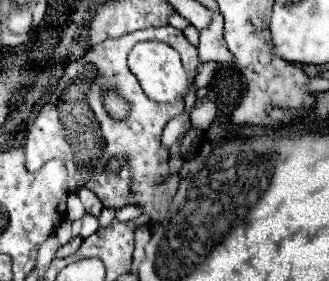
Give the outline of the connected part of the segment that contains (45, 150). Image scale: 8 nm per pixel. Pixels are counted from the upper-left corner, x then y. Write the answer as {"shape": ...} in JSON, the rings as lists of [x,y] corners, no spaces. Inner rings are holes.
{"shape":[[[157,27],[145,31],[133,31],[119,39],[105,39],[103,43],[91,47],[81,59],[65,67],[63,77],[59,79],[57,89],[51,99],[41,107],[39,115],[29,129],[25,155],[27,169],[39,169],[51,159],[61,159],[69,171],[67,189],[73,193],[79,187],[91,189],[107,209],[121,209],[125,205],[135,205],[143,215],[149,217],[149,223],[161,223],[171,205],[171,199],[179,185],[179,175],[169,173],[169,149],[161,145],[161,135],[165,125],[185,111],[185,103],[157,103],[151,101],[137,77],[127,67],[127,55],[139,41],[159,40],[179,51],[187,75],[195,77],[199,67],[197,47],[193,47],[187,37],[171,27]],[[115,89],[123,99],[127,99],[131,111],[125,119],[113,119],[105,105],[103,95]],[[111,159],[119,159],[119,169],[109,171],[107,165]],[[155,177],[163,177],[161,185],[155,185]]]}

